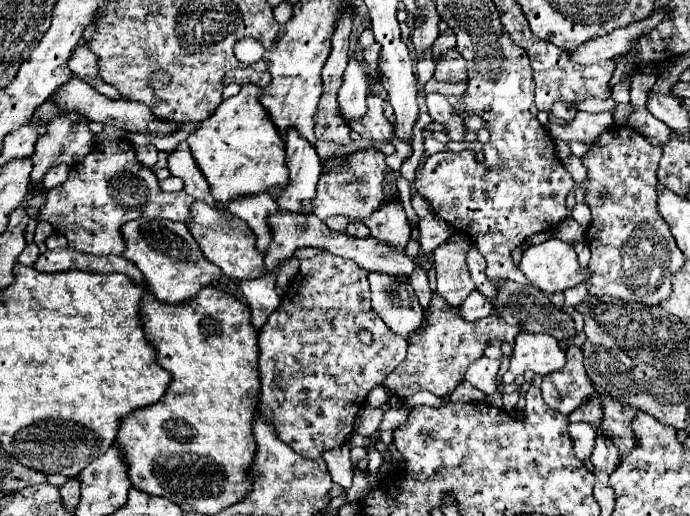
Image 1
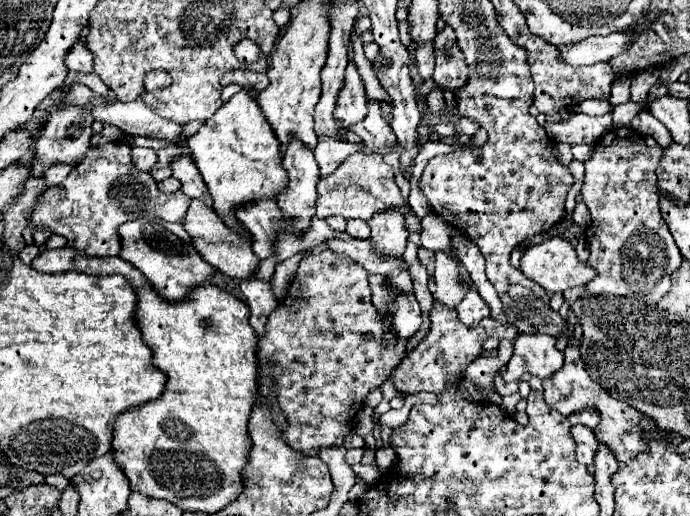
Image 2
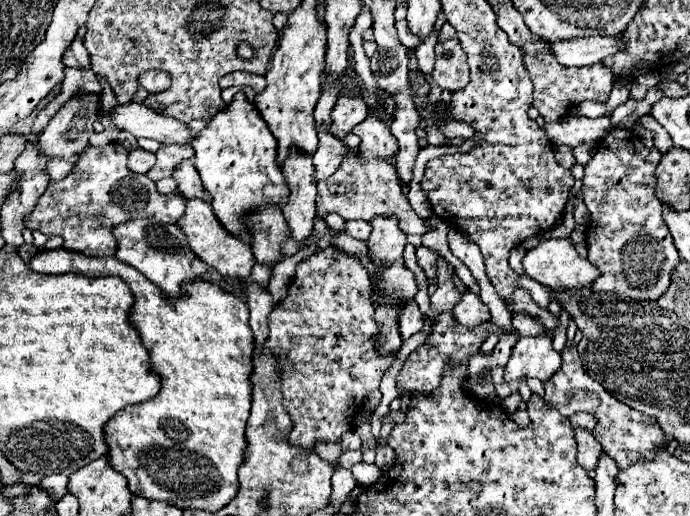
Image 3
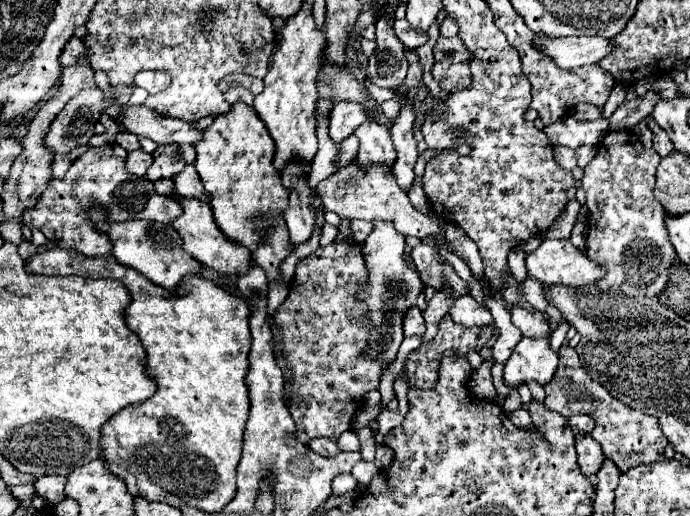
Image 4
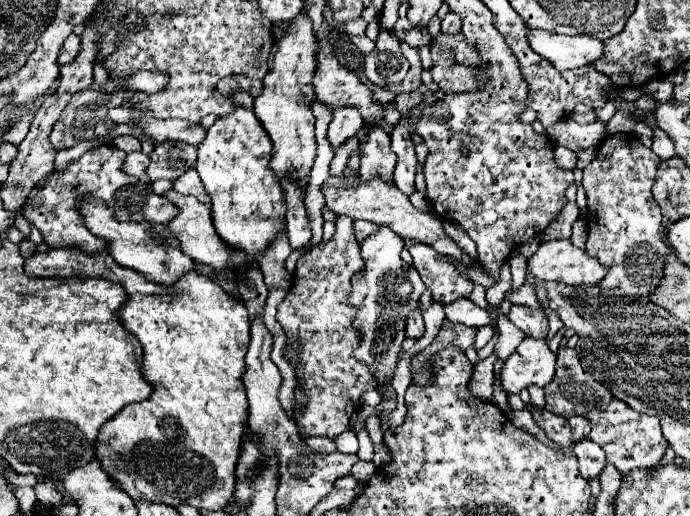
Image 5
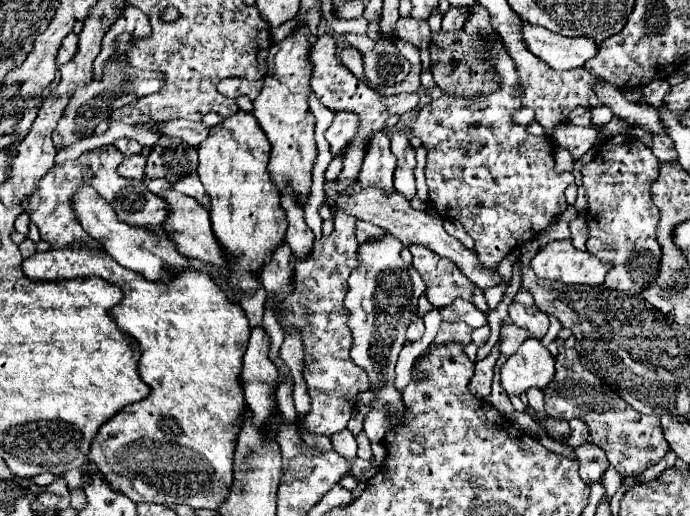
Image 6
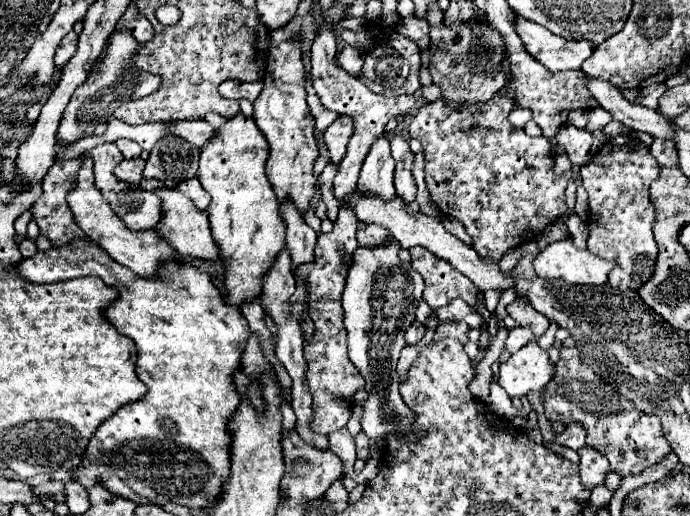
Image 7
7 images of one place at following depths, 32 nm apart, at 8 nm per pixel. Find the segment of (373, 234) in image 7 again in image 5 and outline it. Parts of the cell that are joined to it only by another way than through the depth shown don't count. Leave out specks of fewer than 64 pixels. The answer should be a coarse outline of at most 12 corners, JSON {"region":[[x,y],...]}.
{"region":[[354,222],[356,240],[362,242],[372,232],[376,232],[376,224],[364,222]]}

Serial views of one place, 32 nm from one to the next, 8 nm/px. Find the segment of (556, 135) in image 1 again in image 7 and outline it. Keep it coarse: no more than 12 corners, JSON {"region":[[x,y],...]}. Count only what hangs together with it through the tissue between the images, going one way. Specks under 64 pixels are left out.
{"region":[[562,126],[558,142],[574,166],[586,166],[592,134],[576,126]]}

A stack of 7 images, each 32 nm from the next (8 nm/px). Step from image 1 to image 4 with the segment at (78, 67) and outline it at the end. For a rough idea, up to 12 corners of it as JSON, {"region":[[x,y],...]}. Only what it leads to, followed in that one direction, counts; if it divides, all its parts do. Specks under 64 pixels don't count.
{"region":[[72,36],[60,54],[62,66],[76,64],[84,54],[84,42]]}

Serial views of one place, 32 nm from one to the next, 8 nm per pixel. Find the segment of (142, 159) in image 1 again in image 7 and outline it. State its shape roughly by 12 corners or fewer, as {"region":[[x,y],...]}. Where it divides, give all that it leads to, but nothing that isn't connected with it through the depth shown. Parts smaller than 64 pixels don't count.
{"region":[[142,158],[122,160],[114,176],[122,182],[142,180]]}

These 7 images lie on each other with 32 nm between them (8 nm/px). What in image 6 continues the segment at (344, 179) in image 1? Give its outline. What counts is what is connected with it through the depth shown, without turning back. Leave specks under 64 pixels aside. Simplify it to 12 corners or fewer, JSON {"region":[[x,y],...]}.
{"region":[[354,184],[338,210],[452,260],[478,288],[504,284],[476,252],[444,230],[438,214],[412,210],[402,194]]}

